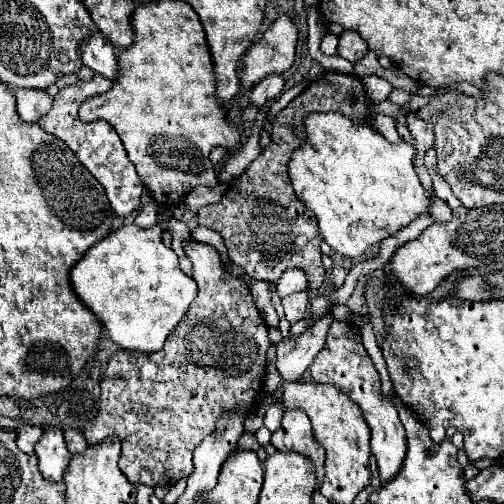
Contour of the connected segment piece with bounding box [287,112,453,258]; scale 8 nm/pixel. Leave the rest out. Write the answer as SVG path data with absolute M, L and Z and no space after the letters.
M315 112L309 114L303 124L307 140L291 154L291 160L287 162L289 180L295 190L295 196L309 210L315 212L319 232L323 234L325 242L339 254L347 258L359 258L363 252L379 244L383 238L395 234L401 226L407 226L413 218L425 212L431 212L433 218L437 218L439 222L449 222L453 218L453 212L445 202L441 202L439 198L429 202L429 198L425 196L425 190L413 168L415 148L411 148L407 142L391 144L371 126L357 124L347 116L341 116L339 112Z

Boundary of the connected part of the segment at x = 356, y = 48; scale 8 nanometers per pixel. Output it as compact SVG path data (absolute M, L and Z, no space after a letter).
M345 30L341 36L339 36L339 48L337 48L337 54L349 62L357 62L361 60L365 54L367 54L367 44L365 40L353 32L353 30Z

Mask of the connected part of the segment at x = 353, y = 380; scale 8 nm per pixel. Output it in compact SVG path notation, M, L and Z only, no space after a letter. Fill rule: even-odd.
M333 320L327 332L327 344L325 348L317 354L317 358L311 364L311 374L315 382L321 384L333 384L341 392L345 392L353 402L359 404L361 414L365 422L369 424L371 430L371 454L377 460L379 476L381 482L391 480L399 470L405 460L405 430L403 424L399 422L397 408L391 398L381 394L381 380L379 372L375 370L367 350L361 344L361 334L359 328L351 320Z

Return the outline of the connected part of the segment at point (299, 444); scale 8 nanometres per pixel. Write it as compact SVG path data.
M289 410L283 414L281 428L273 432L271 444L277 448L277 452L293 450L307 456L315 464L315 476L317 476L315 488L319 488L325 476L325 466L323 466L325 450L317 446L311 432L311 422L303 410Z

